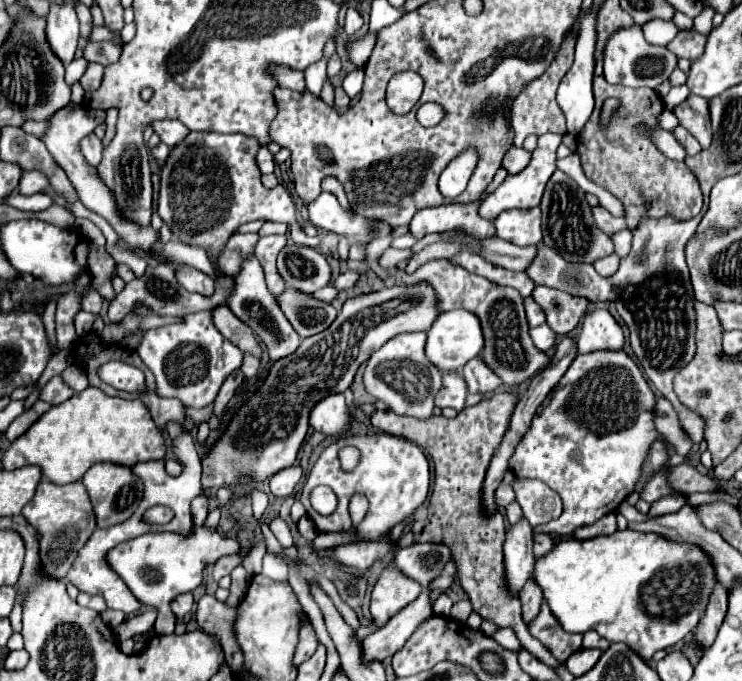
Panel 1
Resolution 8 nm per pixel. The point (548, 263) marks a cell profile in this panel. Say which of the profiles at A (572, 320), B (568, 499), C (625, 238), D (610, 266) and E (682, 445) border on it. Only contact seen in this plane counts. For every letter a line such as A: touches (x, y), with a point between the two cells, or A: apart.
A: touches (565, 291)
B: touches (648, 381)
C: touches (630, 247)
D: touches (604, 275)
E: touches (678, 418)

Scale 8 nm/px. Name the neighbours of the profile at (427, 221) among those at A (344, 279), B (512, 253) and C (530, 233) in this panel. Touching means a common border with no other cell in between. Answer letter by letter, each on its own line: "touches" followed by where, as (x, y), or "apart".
A: apart
B: touches (488, 238)
C: touches (495, 228)

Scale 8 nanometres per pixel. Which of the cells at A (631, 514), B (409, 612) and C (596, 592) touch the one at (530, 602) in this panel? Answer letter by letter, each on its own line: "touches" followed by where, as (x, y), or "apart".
A: apart
B: apart
C: touches (539, 589)

